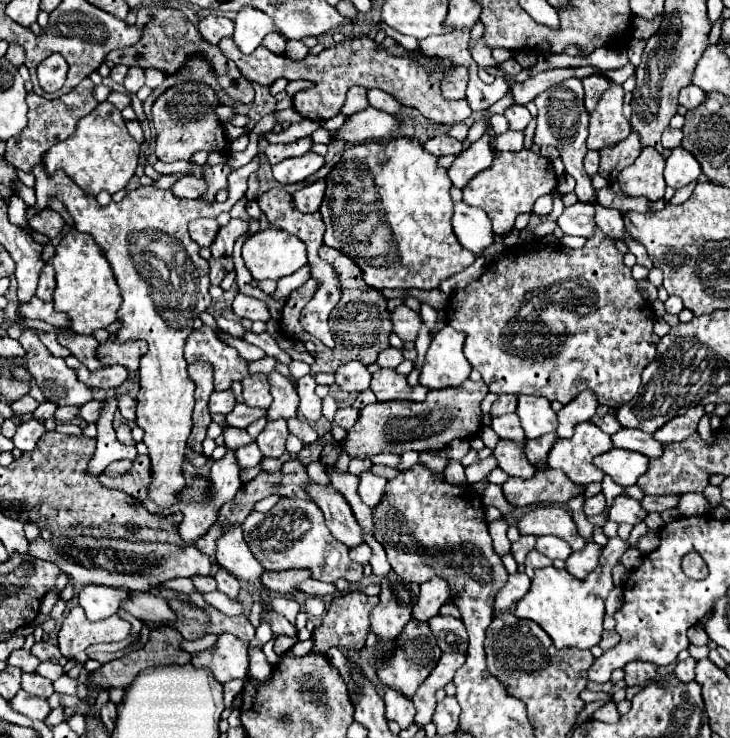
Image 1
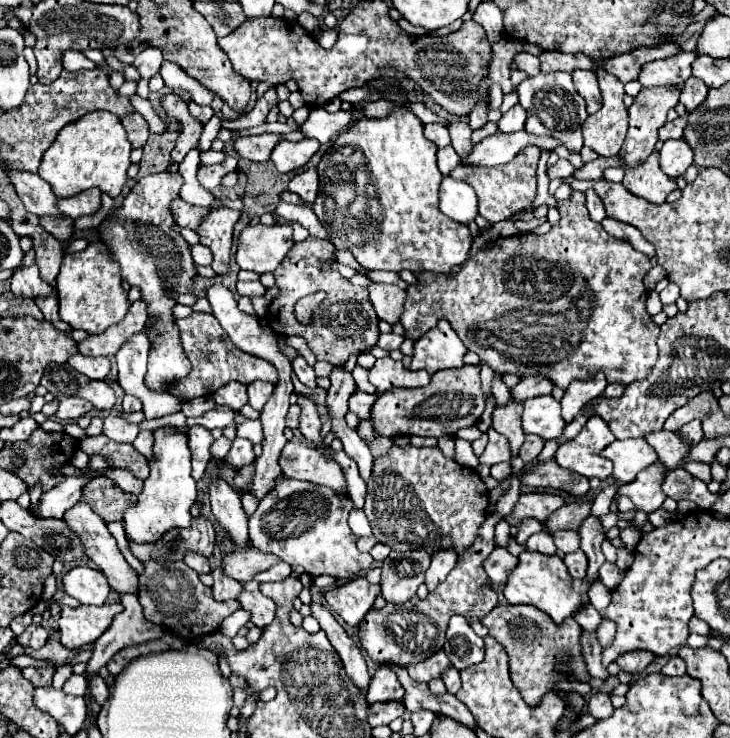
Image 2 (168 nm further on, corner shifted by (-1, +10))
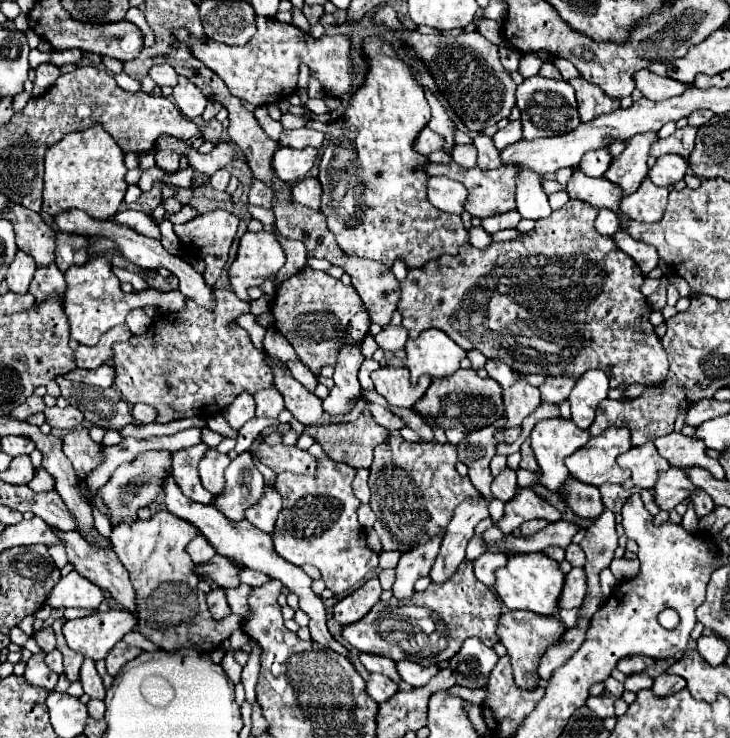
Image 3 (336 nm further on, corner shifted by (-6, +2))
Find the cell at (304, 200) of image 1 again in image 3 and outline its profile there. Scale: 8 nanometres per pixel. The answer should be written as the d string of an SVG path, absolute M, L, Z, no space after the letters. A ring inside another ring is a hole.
M303 179L303 181L297 181L291 189L293 193L293 201L295 203L301 203L305 207L311 207L311 209L319 209L321 205L321 185L317 179Z

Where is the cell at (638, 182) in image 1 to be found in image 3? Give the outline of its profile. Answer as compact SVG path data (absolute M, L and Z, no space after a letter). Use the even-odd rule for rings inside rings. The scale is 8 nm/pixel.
M647 177L635 193L623 197L621 209L635 221L655 223L663 217L667 209L667 197L669 191L665 187L653 185L653 181L649 181Z

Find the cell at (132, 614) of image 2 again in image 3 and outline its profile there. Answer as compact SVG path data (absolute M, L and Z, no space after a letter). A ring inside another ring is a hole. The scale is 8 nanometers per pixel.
M55 531L63 541L65 541L65 549L67 549L67 557L69 557L69 563L73 565L73 569L87 577L91 583L95 583L97 587L101 587L103 591L109 591L109 595L121 605L125 607L129 613L135 613L137 615L137 595L135 595L135 589L129 581L129 573L127 569L117 561L117 555L115 553L97 553L93 547L87 545L87 541L77 533L77 531Z

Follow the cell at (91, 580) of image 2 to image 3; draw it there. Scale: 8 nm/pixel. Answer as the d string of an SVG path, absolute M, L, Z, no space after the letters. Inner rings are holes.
M77 571L61 577L59 583L51 589L47 597L49 607L81 607L81 609L97 609L105 599L103 591L93 585L89 579L81 577Z

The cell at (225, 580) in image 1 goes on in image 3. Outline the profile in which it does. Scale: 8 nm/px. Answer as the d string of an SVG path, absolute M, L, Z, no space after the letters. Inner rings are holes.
M217 587L207 595L207 605L209 605L209 611L213 613L213 619L223 619L231 613L229 603L225 599L225 589L223 587Z

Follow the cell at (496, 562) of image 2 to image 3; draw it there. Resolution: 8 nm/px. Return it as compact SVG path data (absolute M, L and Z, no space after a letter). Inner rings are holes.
M487 551L475 561L475 577L493 589L495 587L495 571L505 565L507 565L507 555Z

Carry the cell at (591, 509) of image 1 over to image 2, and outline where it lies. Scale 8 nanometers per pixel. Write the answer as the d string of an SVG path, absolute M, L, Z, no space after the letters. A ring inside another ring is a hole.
M580 499L560 507L556 513L552 513L552 517L548 517L548 521L542 523L544 531L554 533L556 529L578 529L582 521L590 515L590 505L592 503L588 499Z

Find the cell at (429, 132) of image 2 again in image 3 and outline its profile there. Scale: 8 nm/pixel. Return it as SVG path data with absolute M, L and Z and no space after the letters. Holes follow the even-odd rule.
M429 127L421 131L421 137L417 137L417 151L421 153L433 153L433 151L441 151L445 147L445 139L441 135L437 135L435 131L431 131Z

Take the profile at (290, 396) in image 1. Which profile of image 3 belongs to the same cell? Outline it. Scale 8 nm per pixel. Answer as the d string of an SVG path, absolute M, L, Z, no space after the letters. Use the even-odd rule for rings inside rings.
M215 289L217 309L201 309L195 301L187 299L183 311L159 313L157 323L151 323L147 333L141 337L131 337L125 343L113 347L113 367L115 367L115 388L130 404L145 403L157 409L157 423L169 423L173 419L195 417L197 413L221 413L239 393L255 393L259 389L273 387L273 369L265 363L265 353L257 349L247 331L241 327L229 327L239 315L251 313L249 303L241 301L233 291Z

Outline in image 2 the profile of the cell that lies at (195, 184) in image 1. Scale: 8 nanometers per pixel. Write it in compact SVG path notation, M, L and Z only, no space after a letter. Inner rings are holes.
M226 157L218 165L202 165L198 169L198 181L204 189L214 189L220 185L222 177L236 171L236 157Z

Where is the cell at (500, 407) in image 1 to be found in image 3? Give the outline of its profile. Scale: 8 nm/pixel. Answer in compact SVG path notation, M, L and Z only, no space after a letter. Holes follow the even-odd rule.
M547 377L547 381L539 387L541 401L545 403L561 403L569 397L569 391L573 389L575 379L571 377Z

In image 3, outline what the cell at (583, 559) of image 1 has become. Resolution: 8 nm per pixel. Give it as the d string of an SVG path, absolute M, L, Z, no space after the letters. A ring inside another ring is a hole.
M573 567L563 585L563 595L561 595L561 607L563 609L573 609L575 605L581 605L587 593L587 575L581 567Z

